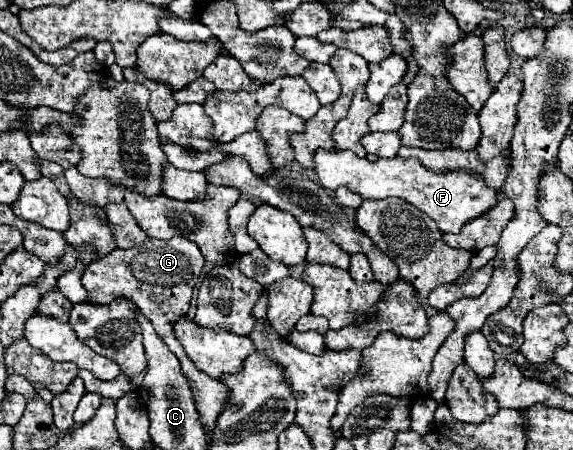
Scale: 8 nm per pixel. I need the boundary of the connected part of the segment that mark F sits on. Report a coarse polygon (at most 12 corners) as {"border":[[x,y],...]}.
{"border":[[318,151],[318,183],[364,199],[398,197],[442,233],[498,203],[474,171],[418,159],[370,163]]}

